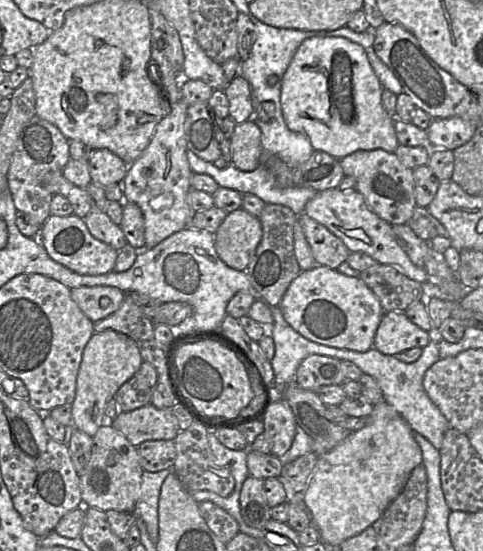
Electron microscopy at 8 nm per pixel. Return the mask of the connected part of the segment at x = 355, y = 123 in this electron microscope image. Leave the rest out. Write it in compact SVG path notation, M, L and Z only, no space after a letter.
M311 37L296 50L281 79L280 103L287 127L305 135L315 151L325 152L337 159L359 150L381 149L394 152L399 145L394 118L382 104L382 90L364 48L344 37Z

